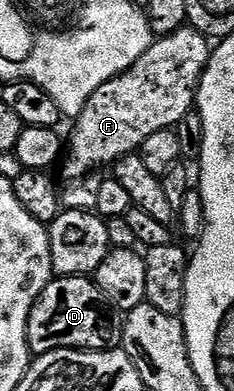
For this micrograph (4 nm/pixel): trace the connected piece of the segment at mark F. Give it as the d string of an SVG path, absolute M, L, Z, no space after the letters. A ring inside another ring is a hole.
M180 27L175 33L154 38L152 45L119 77L107 81L107 85L99 85L95 93L91 93L91 101L75 117L77 123L73 132L67 135L67 150L63 155L63 167L65 163L65 175L69 181L79 180L85 176L100 172L100 167L108 168L118 163L124 155L140 152L143 141L154 133L176 128L184 115L194 110L197 101L197 86L201 84L201 78L205 67L209 64L211 43L206 36L198 33L194 27Z

